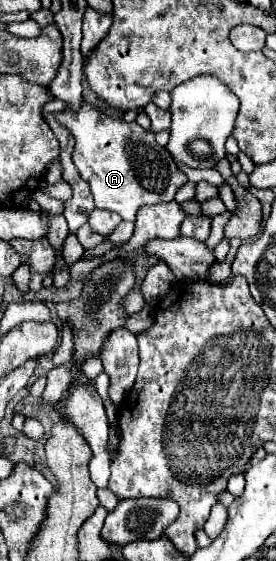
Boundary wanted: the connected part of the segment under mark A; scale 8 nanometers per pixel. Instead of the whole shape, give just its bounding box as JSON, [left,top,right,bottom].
[59,102,187,222]

